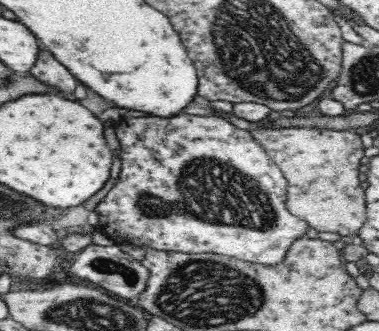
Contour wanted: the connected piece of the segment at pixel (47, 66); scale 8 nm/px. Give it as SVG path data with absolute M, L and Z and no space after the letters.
M47 49L37 53L37 61L31 67L31 73L45 83L55 83L55 87L63 87L63 91L73 91L77 79L71 75L67 67L63 67Z

